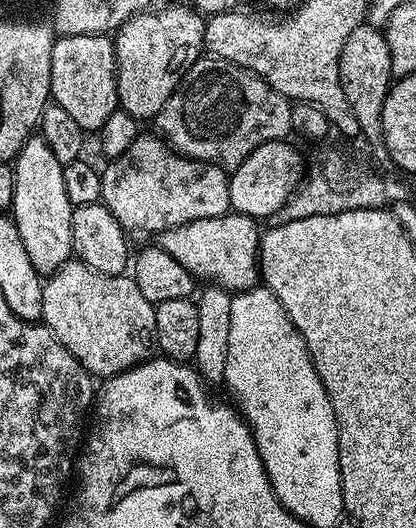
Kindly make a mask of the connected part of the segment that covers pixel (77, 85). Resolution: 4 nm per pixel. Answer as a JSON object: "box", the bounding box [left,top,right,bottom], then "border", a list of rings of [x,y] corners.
{"box":[51,34,119,132],"border":[[[103,34],[61,36],[51,52],[52,101],[74,118],[86,132],[100,132],[107,116],[119,108],[117,100],[117,48],[112,37]]]}

